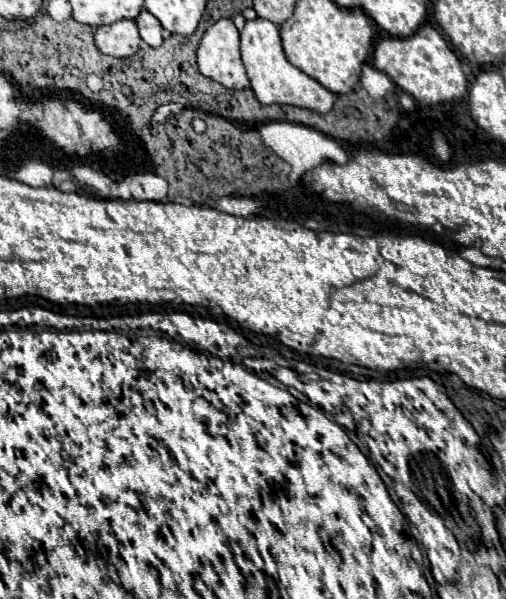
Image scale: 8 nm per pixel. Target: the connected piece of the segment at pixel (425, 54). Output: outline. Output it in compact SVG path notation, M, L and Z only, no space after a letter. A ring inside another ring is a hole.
M431 25L419 27L411 37L383 39L375 47L375 67L389 75L397 87L413 95L423 105L437 105L443 101L457 101L467 93L467 77L461 71L457 55L449 49L445 39Z

